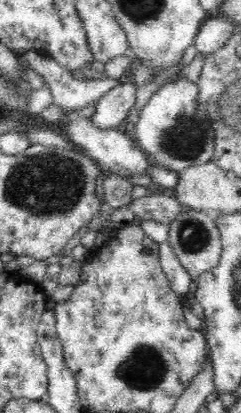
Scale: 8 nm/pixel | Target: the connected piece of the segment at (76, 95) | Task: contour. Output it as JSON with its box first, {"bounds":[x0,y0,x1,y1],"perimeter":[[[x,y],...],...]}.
{"bounds":[23,51,111,111],"perimeter":[[[37,51],[26,52],[23,60],[47,82],[52,92],[52,99],[58,107],[65,111],[78,111],[90,103],[98,102],[99,98],[111,90],[109,84],[105,86],[103,79],[75,79],[71,72],[62,68],[50,57],[45,57]]]}

